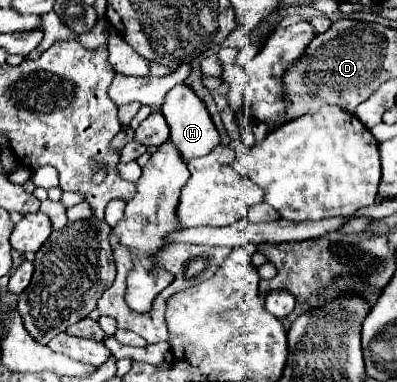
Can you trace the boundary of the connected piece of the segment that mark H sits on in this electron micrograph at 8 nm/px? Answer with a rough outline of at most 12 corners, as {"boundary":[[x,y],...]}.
{"boundary":[[184,83],[166,93],[162,115],[184,163],[208,155],[218,131]]}

